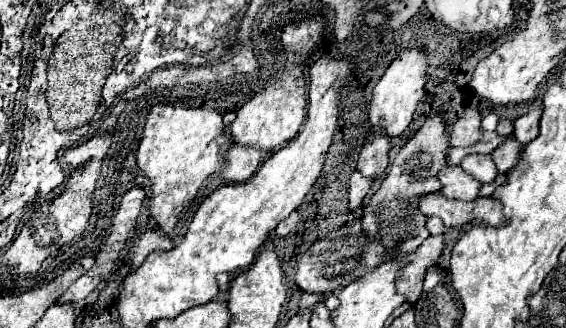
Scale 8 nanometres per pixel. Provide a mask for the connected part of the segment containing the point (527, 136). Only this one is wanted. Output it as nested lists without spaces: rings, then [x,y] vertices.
[[[534,110],[534,112],[528,112],[528,114],[520,116],[520,118],[514,122],[514,138],[516,138],[522,146],[526,146],[528,142],[532,142],[532,140],[538,136],[540,116],[542,116],[542,110]]]

